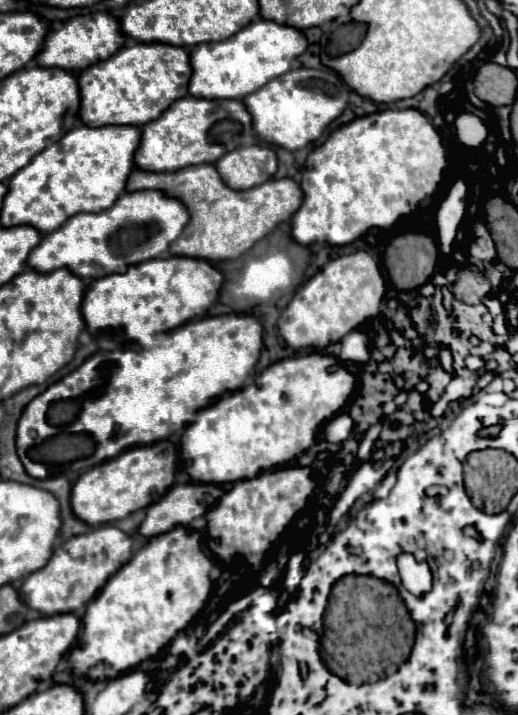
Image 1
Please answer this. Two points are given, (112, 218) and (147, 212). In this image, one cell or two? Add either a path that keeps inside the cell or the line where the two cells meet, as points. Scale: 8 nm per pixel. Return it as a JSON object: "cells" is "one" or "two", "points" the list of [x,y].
{"cells":"one","points":[[129,216]]}

